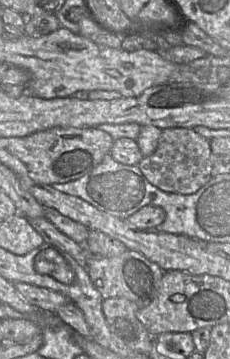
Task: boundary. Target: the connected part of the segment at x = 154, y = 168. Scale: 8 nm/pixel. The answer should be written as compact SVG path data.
M192 128L164 129L155 151L151 155L144 156L138 167L151 184L164 192L193 194L211 178L212 155L209 140Z

